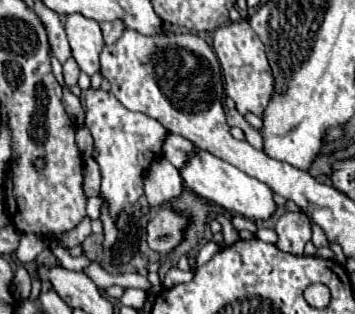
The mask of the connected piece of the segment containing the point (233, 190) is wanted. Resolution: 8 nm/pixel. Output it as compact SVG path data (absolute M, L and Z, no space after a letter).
M194 148L192 156L186 160L186 164L180 168L180 176L186 182L186 186L196 192L198 196L222 206L228 212L238 212L250 220L268 220L272 212L276 210L272 200L272 190L264 186L260 180L244 174L236 166L212 156L206 150Z

